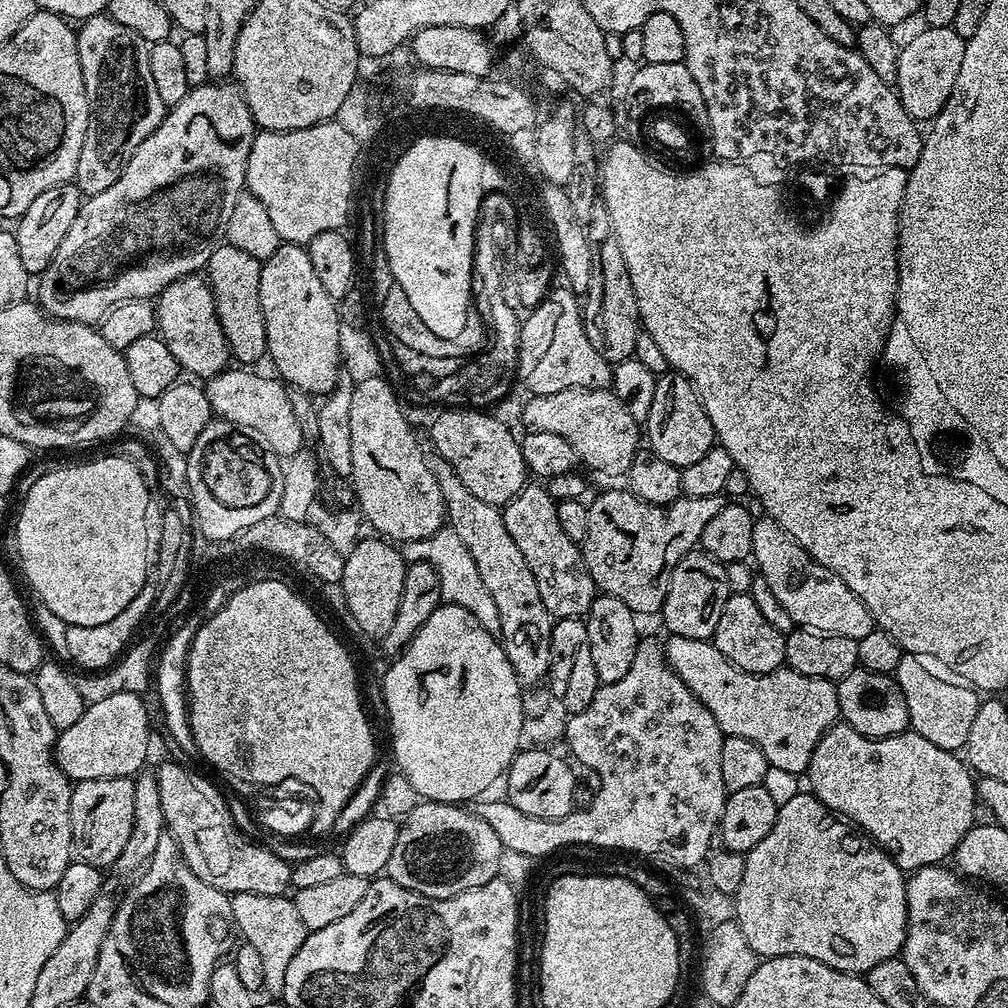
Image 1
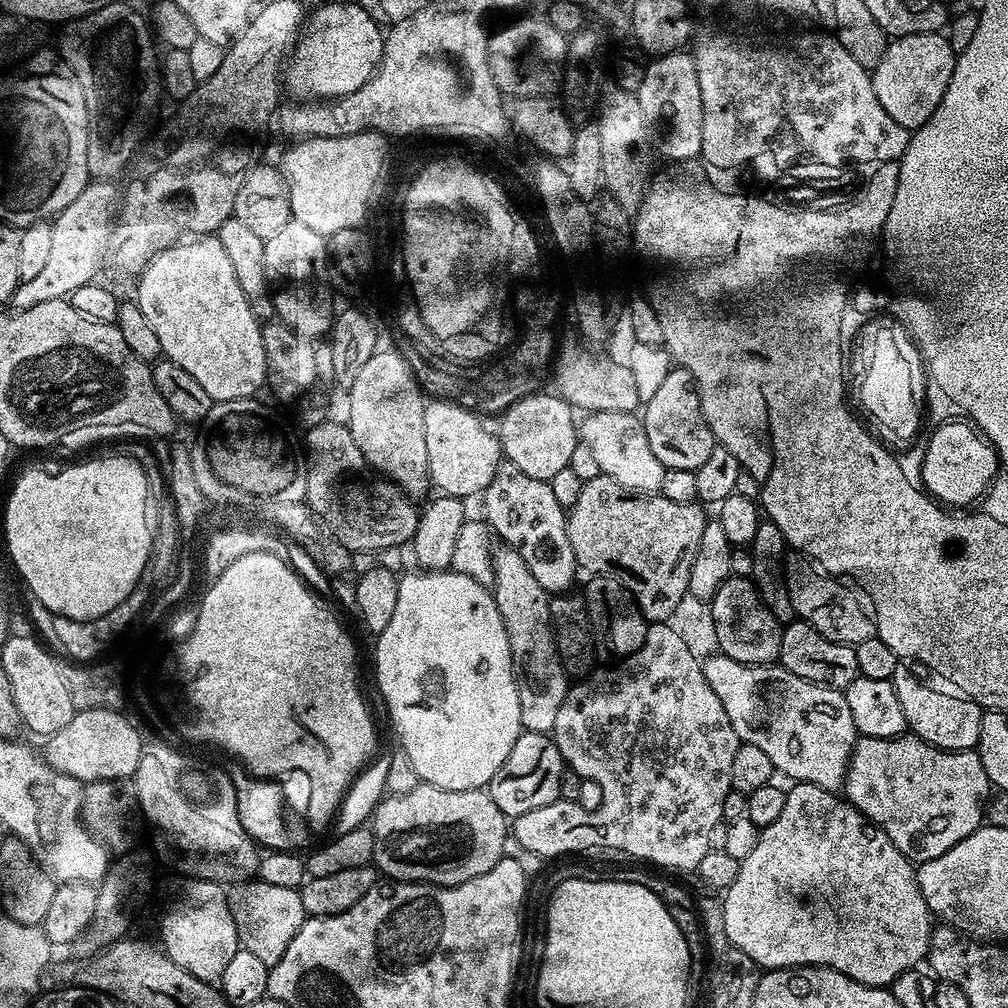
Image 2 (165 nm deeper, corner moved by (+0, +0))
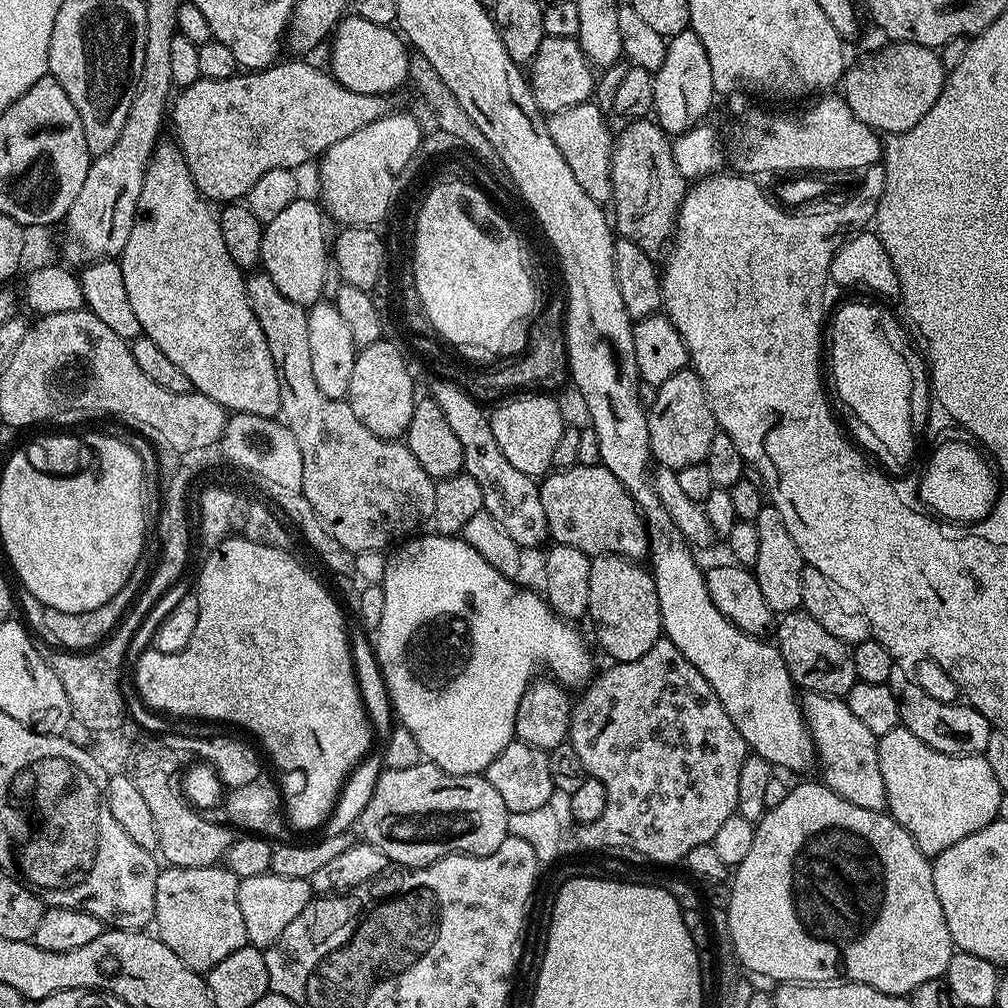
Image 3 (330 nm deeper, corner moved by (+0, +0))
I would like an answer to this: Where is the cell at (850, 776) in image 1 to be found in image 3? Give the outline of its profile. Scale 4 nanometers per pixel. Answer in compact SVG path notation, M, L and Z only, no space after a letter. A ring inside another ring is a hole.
M901 726L890 730L890 734L879 737L878 766L882 770L882 782L886 782L887 811L908 831L910 838L914 838L914 842L929 858L941 856L943 852L950 850L950 846L954 846L954 842L970 838L970 834L982 830L998 817L1002 793L998 778L994 778L994 770L990 770L987 755L942 754L926 746L926 742L914 738L910 730Z

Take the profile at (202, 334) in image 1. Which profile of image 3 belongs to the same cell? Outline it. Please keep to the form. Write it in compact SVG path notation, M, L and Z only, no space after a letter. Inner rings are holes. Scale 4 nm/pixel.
M174 142L157 144L148 169L144 171L142 194L136 207L136 221L130 238L118 257L122 278L126 282L126 295L138 317L140 331L158 345L190 378L195 391L214 398L229 413L245 412L259 416L280 416L280 383L258 318L250 306L245 273L230 258L217 213L213 205L200 195L180 147Z

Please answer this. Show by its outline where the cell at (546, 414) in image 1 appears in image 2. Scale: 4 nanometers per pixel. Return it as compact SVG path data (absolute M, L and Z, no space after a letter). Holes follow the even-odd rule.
M593 412L583 418L578 428L579 439L593 452L603 475L612 476L614 482L622 482L632 492L659 493L666 469L658 462L654 450L650 450L644 421L636 412Z

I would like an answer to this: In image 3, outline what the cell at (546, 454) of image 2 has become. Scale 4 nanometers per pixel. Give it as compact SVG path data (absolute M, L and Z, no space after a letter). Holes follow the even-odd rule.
M524 390L497 403L493 408L496 409L491 409L490 419L494 439L498 441L502 454L506 454L510 466L514 466L514 470L522 470L522 474L527 476L543 477L552 468L554 449L566 427L559 402L552 394L545 394L540 390Z

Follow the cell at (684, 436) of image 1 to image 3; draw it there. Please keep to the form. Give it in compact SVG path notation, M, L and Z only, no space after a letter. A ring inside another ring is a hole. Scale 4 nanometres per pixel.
M691 367L678 370L678 374L659 384L654 406L646 411L652 458L659 467L675 470L707 461L710 442L714 442L718 425L712 413L712 404L702 386L702 378L698 378Z

